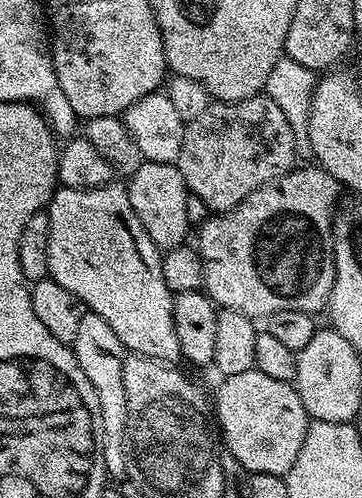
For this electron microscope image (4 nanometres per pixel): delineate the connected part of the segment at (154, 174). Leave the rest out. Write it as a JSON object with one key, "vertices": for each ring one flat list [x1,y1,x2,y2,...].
{"vertices":[[144,160,136,173,126,182,129,203,141,219,149,239,160,251,176,249,188,240,187,232,192,228,189,223,189,215,185,215,185,203,189,196,185,179,181,179,181,171,178,164,155,163]]}

